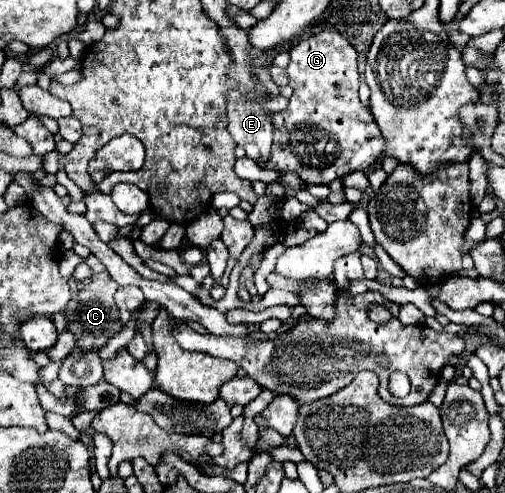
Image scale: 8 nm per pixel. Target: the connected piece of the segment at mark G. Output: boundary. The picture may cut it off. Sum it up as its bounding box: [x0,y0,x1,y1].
[261,32,385,184]

